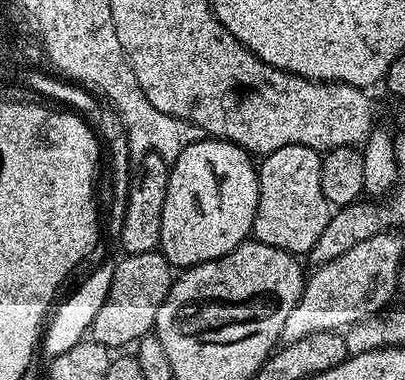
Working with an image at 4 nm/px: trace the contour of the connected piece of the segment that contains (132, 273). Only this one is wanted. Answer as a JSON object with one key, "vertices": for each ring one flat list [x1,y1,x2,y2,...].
{"vertices":[[160,251,131,253,120,259,122,261,117,261,113,266,110,291,88,330,92,341,110,351,124,350,121,349,124,345,132,346,154,332,159,307,163,299,167,299,175,280,174,266]]}

